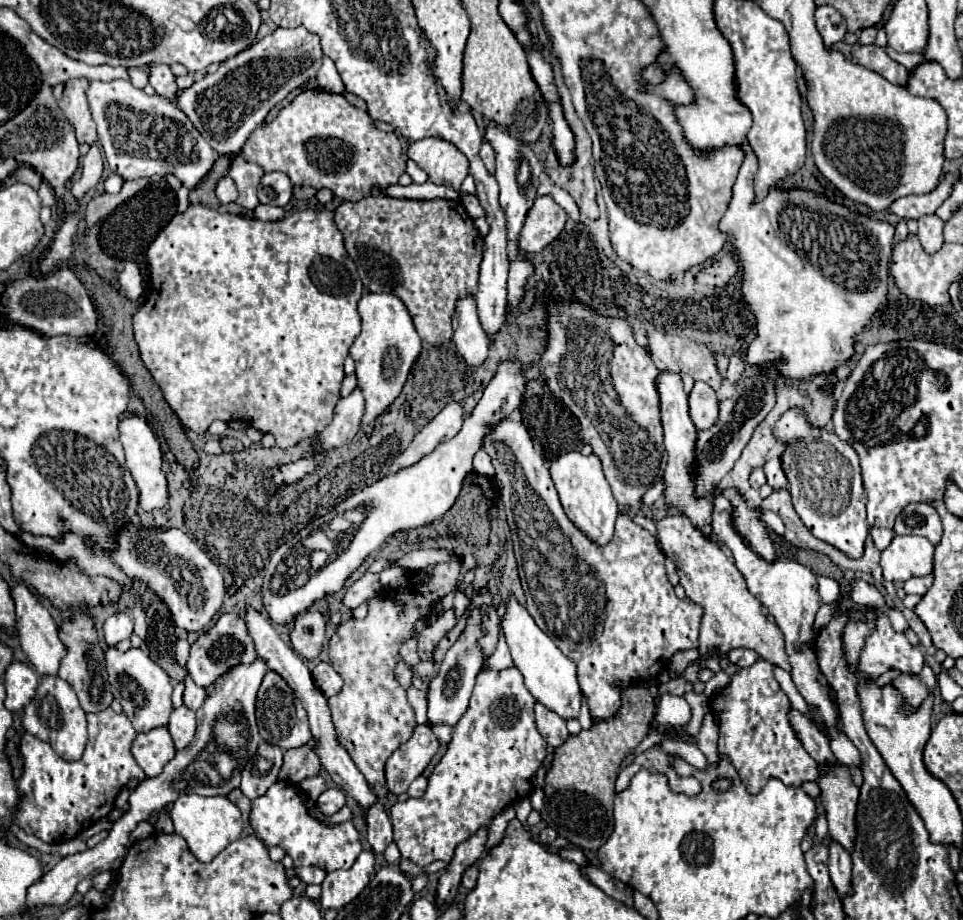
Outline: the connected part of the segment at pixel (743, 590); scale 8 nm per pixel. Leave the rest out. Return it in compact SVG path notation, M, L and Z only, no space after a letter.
M664 516L656 522L656 528L662 552L676 564L686 596L704 610L698 646L700 658L708 658L712 652L726 654L732 648L750 648L762 660L790 672L782 632L778 632L778 626L768 622L760 612L762 604L750 596L746 580L742 580L742 574L734 568L734 562L718 546L718 542L702 536L702 532L698 532L686 516Z

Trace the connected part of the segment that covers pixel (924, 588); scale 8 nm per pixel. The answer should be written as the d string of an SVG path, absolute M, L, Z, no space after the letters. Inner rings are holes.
M928 574L922 578L910 578L904 582L904 590L906 590L906 594L924 596L928 592L928 588L932 586L932 582L934 582L934 574Z

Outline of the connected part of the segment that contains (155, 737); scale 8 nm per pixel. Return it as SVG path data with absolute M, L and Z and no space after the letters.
M166 726L138 734L132 742L132 756L146 776L158 776L158 772L162 772L174 754L174 742Z

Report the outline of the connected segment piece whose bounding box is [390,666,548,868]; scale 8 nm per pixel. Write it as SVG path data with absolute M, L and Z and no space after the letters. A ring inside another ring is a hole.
M512 666L500 672L482 670L478 674L470 706L466 714L458 720L458 724L452 728L452 740L448 744L448 750L430 774L424 796L398 802L390 810L394 842L402 858L412 860L420 868L426 868L436 860L450 862L458 844L474 836L480 828L488 828L504 808L524 800L532 792L532 780L538 768L542 766L544 758L548 756L546 742L536 730L534 704L536 700L524 686L524 678L518 668Z

